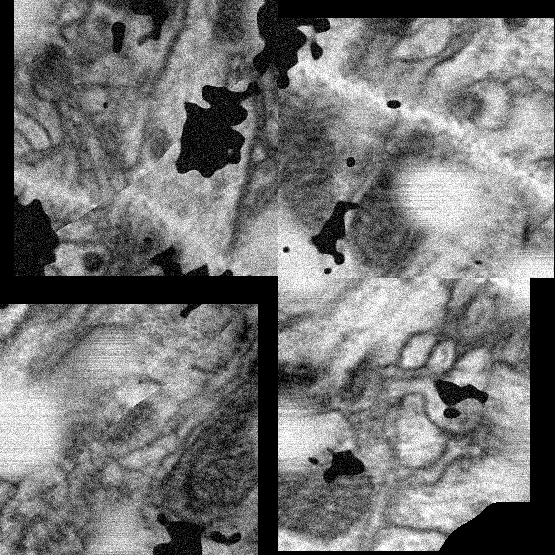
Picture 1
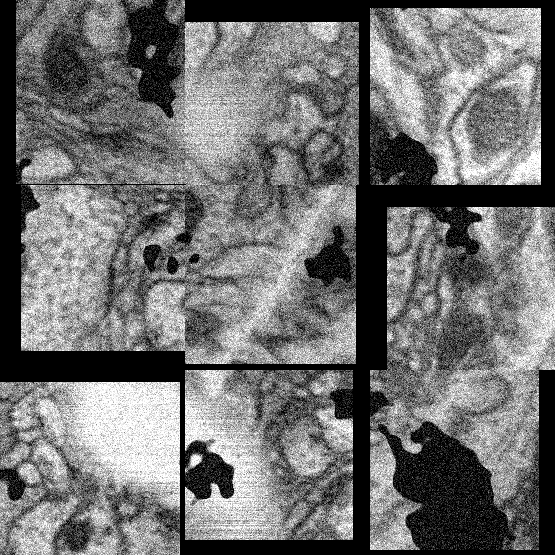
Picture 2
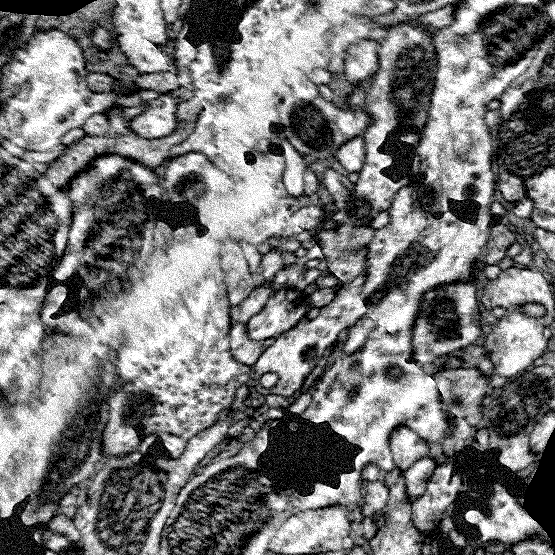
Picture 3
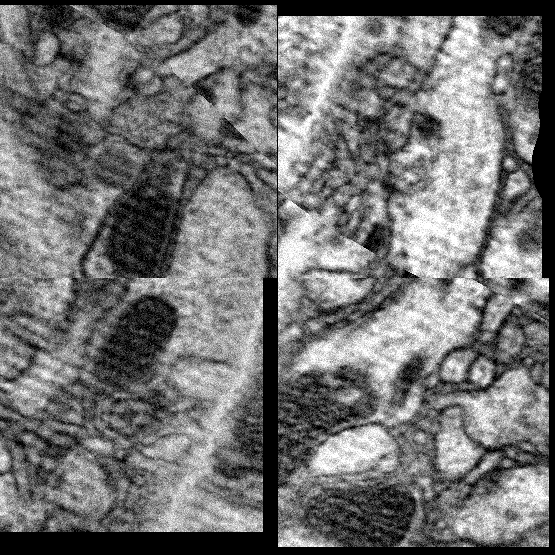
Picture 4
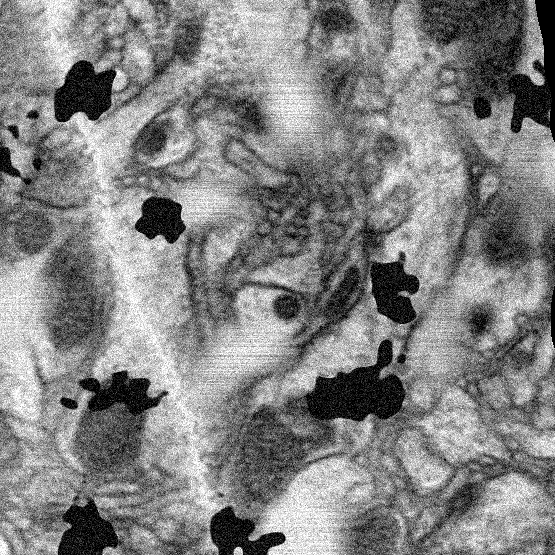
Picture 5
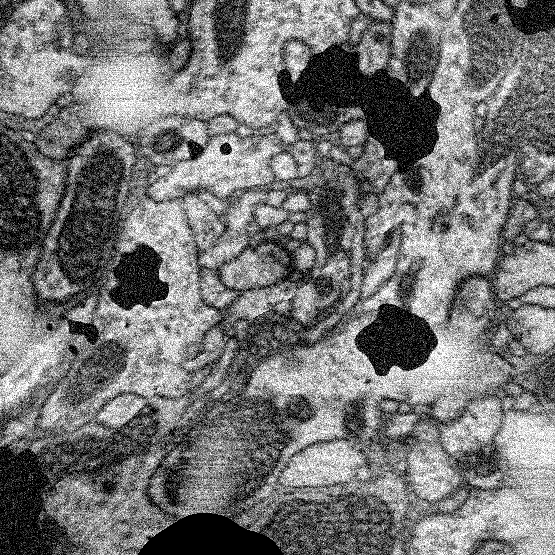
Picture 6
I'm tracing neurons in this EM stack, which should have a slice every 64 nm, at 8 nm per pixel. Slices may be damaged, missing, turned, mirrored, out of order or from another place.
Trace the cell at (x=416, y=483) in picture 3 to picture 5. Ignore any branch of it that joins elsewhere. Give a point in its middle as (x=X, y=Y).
(x=422, y=393)

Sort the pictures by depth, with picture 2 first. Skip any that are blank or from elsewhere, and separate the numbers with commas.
2, 5, 4, 1, 6, 3

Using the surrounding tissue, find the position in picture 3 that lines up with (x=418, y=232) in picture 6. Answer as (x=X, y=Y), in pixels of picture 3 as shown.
(x=390, y=263)

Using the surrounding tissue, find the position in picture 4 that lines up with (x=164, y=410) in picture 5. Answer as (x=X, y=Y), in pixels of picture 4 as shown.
(x=189, y=335)

